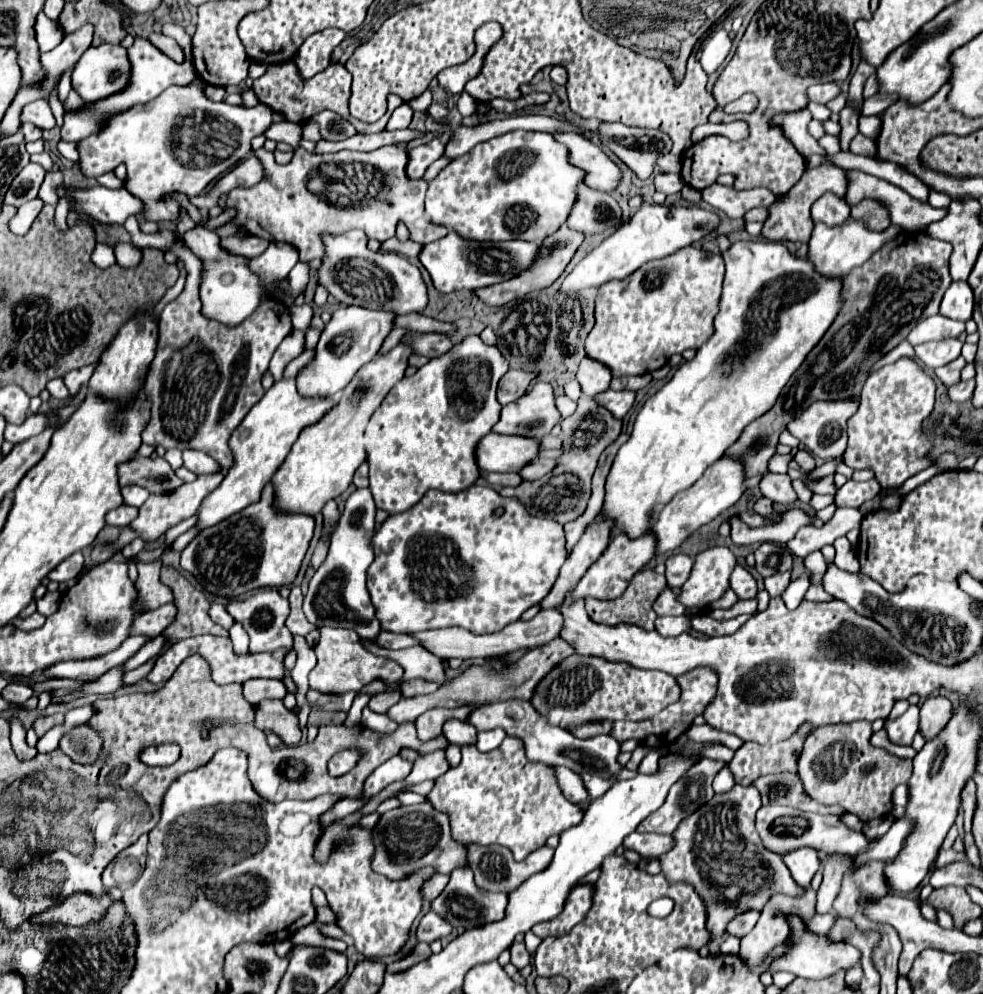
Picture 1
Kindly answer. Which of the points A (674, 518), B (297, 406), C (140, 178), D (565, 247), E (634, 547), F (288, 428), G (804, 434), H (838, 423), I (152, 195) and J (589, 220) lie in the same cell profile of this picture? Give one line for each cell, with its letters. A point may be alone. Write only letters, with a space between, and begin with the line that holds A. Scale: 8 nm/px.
A
B F
C I
D
E
G H
J

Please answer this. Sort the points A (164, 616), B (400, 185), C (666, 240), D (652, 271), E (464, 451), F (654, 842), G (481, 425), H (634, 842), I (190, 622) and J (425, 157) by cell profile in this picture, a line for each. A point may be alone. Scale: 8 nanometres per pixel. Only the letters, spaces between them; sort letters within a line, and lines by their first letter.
A
B
C
D
E G
F H
I
J

